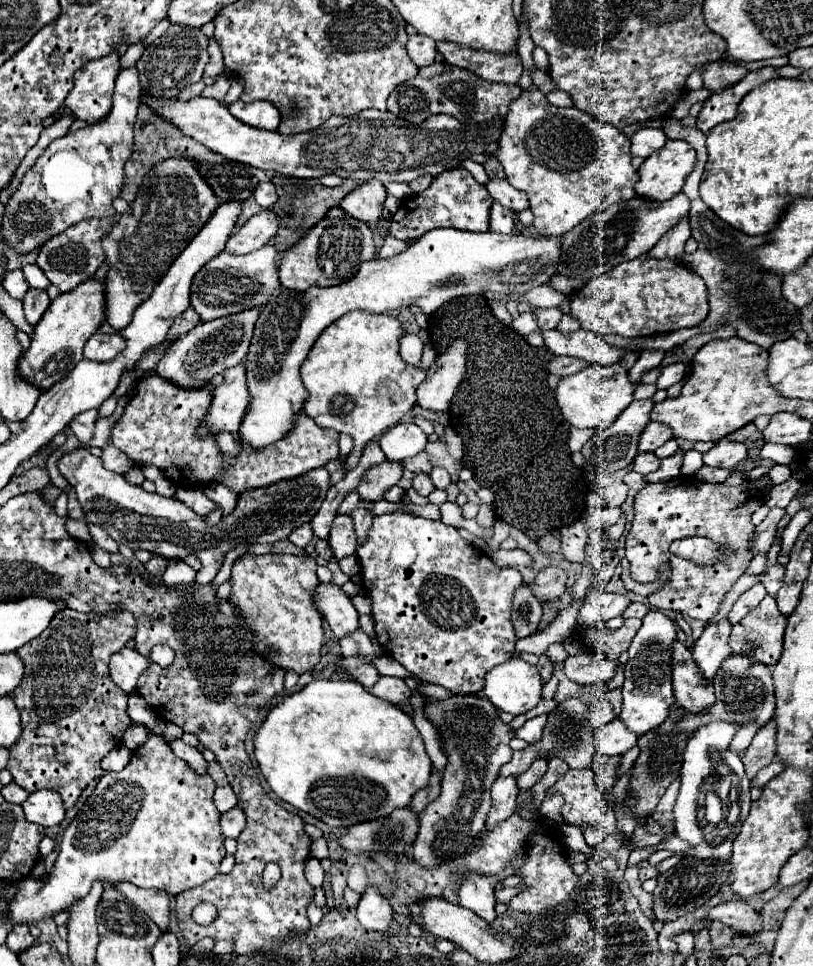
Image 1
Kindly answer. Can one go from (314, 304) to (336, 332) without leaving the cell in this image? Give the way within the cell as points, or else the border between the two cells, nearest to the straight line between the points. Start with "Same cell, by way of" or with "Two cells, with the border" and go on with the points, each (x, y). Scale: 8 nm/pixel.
Two cells, with the border (301, 374), (302, 364), (309, 356), (315, 341), (331, 323), (340, 319), (343, 315), (356, 310), (365, 310), (374, 314), (387, 313)

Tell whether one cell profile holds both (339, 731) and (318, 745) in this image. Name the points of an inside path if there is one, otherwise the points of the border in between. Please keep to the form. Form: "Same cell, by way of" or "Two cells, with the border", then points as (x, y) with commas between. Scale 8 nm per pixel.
Same cell, by way of (327, 733)

